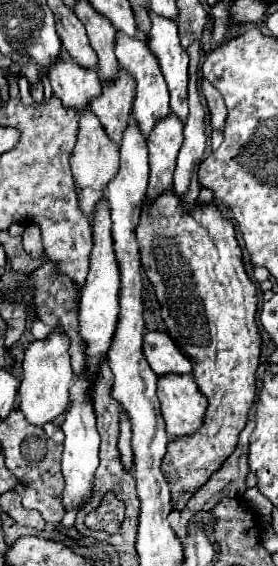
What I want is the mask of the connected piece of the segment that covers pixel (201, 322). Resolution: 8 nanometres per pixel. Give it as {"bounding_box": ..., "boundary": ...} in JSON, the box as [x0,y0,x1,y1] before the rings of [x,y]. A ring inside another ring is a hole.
{"bounding_box":[136,191,260,509],"boundary":[[[166,191],[162,197],[158,197],[154,201],[154,205],[146,205],[144,201],[144,207],[142,207],[142,215],[140,215],[140,223],[136,227],[136,239],[138,239],[138,245],[140,245],[140,261],[142,261],[142,267],[146,271],[146,277],[150,279],[150,283],[154,285],[154,291],[156,291],[156,297],[160,301],[160,307],[162,307],[162,319],[166,321],[166,327],[168,327],[168,335],[176,341],[176,345],[190,357],[192,361],[192,367],[194,367],[194,379],[198,383],[198,389],[206,395],[208,399],[208,411],[206,411],[206,417],[204,417],[204,425],[194,433],[194,435],[188,435],[188,437],[178,437],[174,441],[168,443],[168,451],[166,451],[166,457],[162,461],[162,471],[170,483],[170,491],[172,491],[172,503],[174,503],[174,509],[184,509],[184,505],[188,503],[190,495],[200,487],[204,485],[210,475],[214,471],[220,469],[220,465],[228,459],[228,455],[234,451],[236,443],[238,443],[238,435],[240,431],[244,429],[246,421],[248,421],[248,413],[254,405],[254,399],[256,399],[256,369],[258,369],[258,363],[260,363],[260,333],[258,333],[258,327],[256,327],[256,305],[258,305],[258,297],[256,297],[256,287],[254,283],[248,279],[246,275],[246,269],[244,269],[244,263],[242,263],[242,251],[238,247],[238,241],[236,241],[236,233],[234,233],[234,225],[224,219],[218,211],[218,207],[212,203],[212,205],[198,205],[192,213],[186,213],[182,211],[182,205],[178,201],[178,197],[174,195],[174,191]]]}

